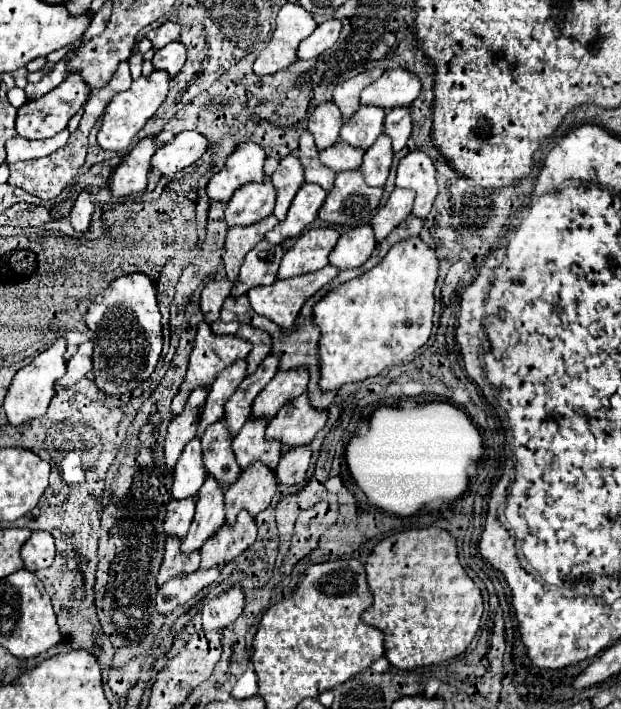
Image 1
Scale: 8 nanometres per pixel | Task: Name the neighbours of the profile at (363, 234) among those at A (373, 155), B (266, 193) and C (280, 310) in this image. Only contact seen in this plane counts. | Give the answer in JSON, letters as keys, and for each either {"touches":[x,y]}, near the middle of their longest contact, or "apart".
{"A":"apart","B":"apart","C":{"touches":[334,266]}}

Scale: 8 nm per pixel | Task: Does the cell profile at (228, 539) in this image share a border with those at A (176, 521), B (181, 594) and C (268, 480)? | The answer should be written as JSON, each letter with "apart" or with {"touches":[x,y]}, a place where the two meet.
{"A":"apart","B":{"touches":[210,568]},"C":{"touches":[236,518]}}

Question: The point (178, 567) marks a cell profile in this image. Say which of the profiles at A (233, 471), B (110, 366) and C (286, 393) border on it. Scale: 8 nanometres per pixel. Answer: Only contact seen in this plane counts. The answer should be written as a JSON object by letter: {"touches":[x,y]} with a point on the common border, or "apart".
{"A":"apart","B":"apart","C":"apart"}

